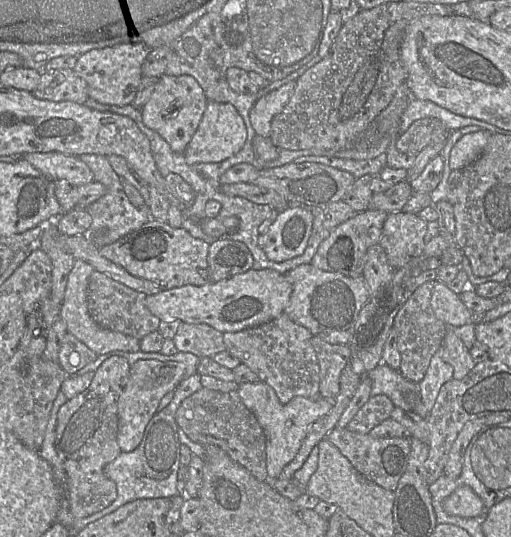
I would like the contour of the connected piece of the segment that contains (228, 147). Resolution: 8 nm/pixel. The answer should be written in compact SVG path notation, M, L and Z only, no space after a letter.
M208 101L202 120L184 152L185 161L188 165L222 162L235 156L246 139L245 122L236 108L229 103Z

